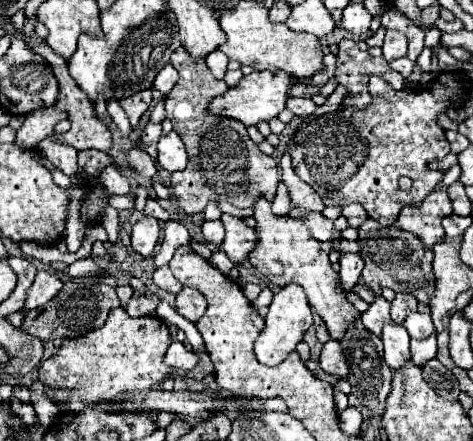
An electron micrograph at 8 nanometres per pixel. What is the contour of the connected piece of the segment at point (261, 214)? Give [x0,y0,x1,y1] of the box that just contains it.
[250,199,360,385]

